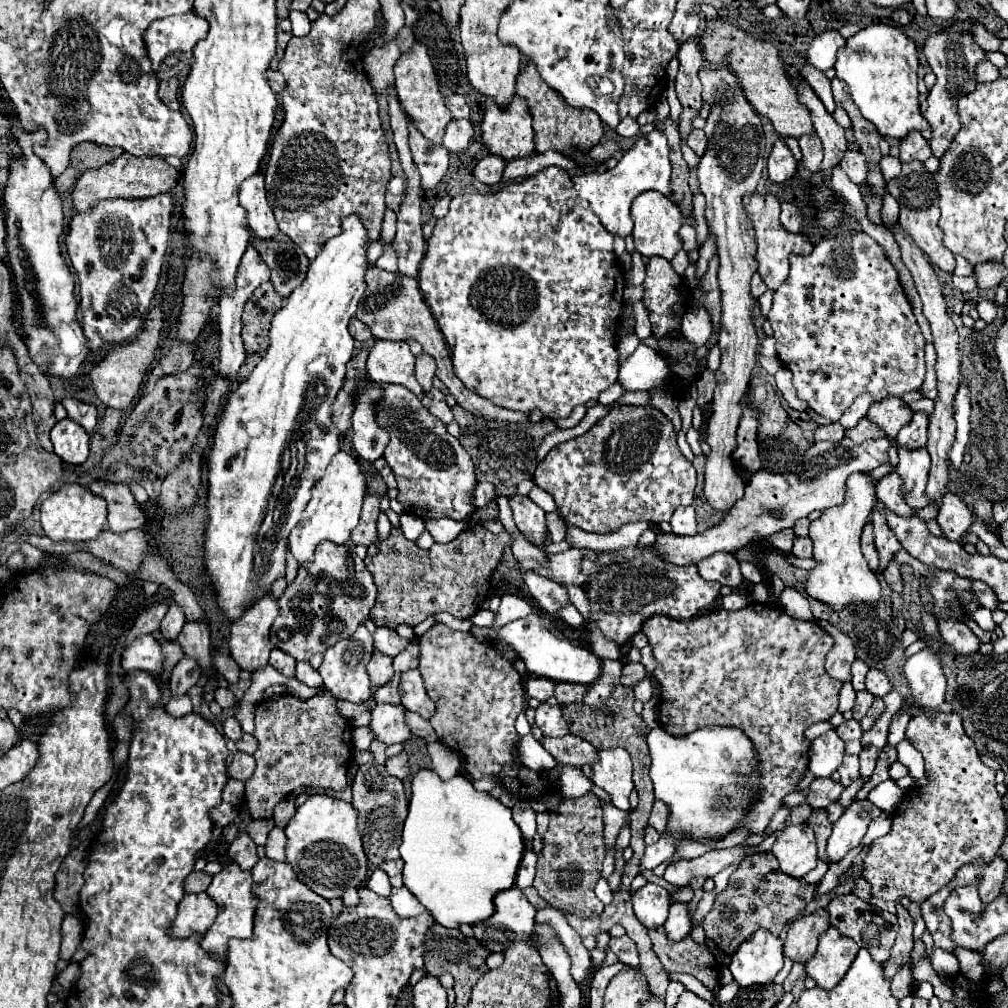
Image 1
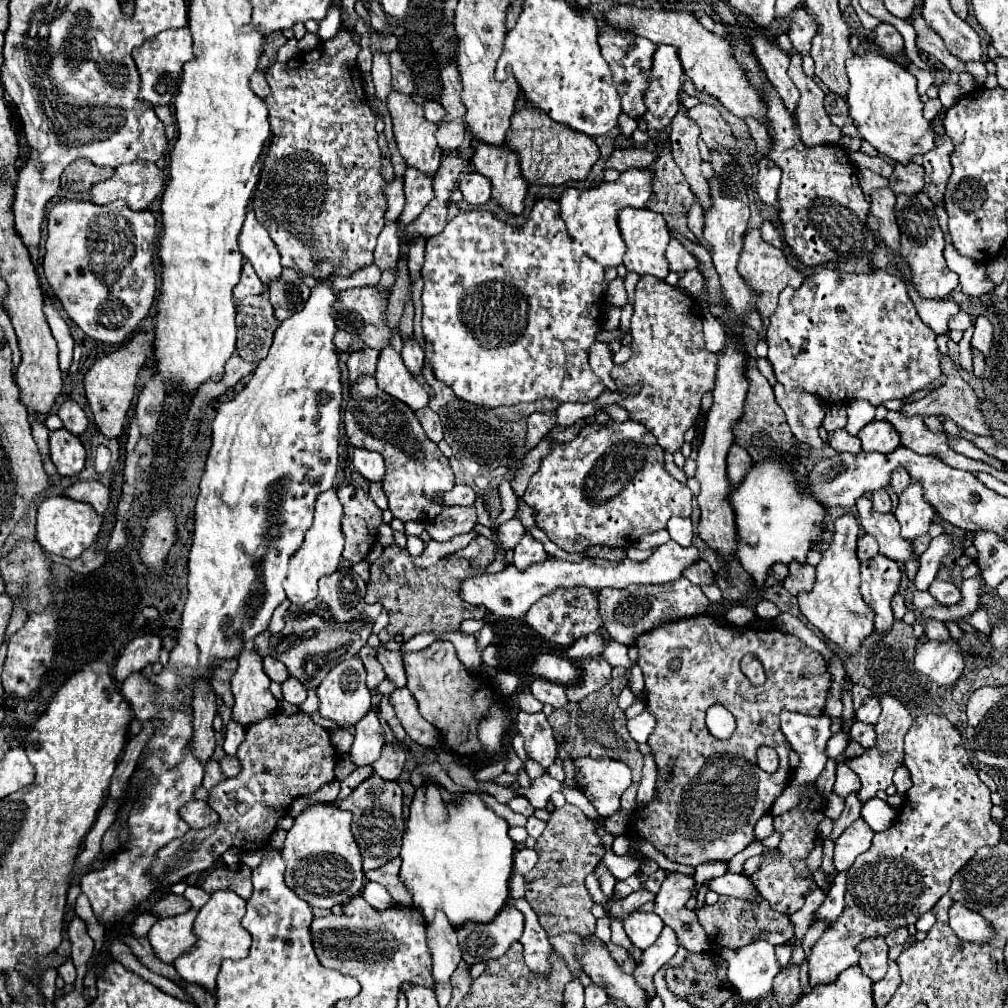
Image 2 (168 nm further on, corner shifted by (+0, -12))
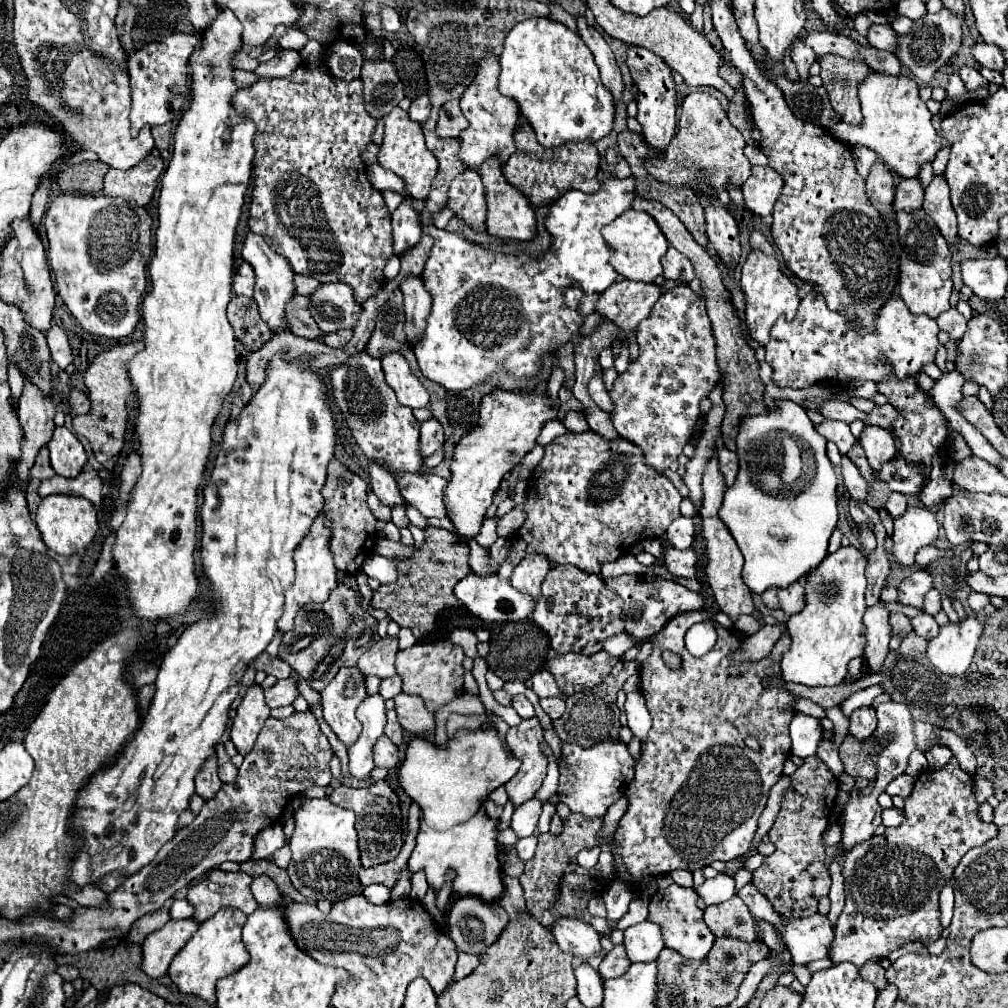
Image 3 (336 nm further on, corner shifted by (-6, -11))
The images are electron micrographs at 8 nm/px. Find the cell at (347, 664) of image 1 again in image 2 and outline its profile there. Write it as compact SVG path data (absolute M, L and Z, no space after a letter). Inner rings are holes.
M353 656L353 670L347 670L345 664L337 664L319 684L317 696L319 696L321 718L329 718L343 728L357 724L365 716L365 712L371 710L371 692L365 686L365 668L361 666L361 660Z

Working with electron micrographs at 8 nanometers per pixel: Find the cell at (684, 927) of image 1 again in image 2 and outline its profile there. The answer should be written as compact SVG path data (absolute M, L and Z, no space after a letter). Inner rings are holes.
M667 926L663 928L663 932L659 934L659 938L655 940L655 944L643 952L641 960L637 962L637 968L633 972L635 982L639 984L639 988L645 992L645 998L651 1000L657 996L655 986L653 986L653 976L655 972L667 964L673 954L677 952L677 938L673 936L673 930L667 930Z

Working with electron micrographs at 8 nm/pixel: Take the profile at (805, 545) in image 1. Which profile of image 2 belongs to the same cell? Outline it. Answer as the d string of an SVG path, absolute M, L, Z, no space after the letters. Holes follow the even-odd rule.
M789 564L789 576L783 580L783 586L791 596L797 596L801 592L811 592L813 582L815 582L815 566Z

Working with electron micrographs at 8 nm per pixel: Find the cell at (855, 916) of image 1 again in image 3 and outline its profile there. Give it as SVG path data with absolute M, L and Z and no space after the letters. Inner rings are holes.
M871 959L867 965L863 965L863 967L859 969L859 975L861 975L865 981L873 983L875 989L883 989L883 987L887 985L885 967L881 965L881 959Z

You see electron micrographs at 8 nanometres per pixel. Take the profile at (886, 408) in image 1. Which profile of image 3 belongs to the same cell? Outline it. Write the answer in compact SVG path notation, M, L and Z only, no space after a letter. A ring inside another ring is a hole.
M865 425L859 437L861 447L865 449L865 455L869 459L869 465L873 469L879 469L881 463L891 461L897 455L895 435L889 429L879 429L877 425Z

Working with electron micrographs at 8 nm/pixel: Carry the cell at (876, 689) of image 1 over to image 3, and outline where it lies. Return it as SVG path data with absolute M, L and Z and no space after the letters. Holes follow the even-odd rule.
M863 707L863 709L857 709L853 715L851 715L851 721L849 721L849 733L857 739L867 739L873 735L875 727L877 727L877 717L875 717L875 707Z

